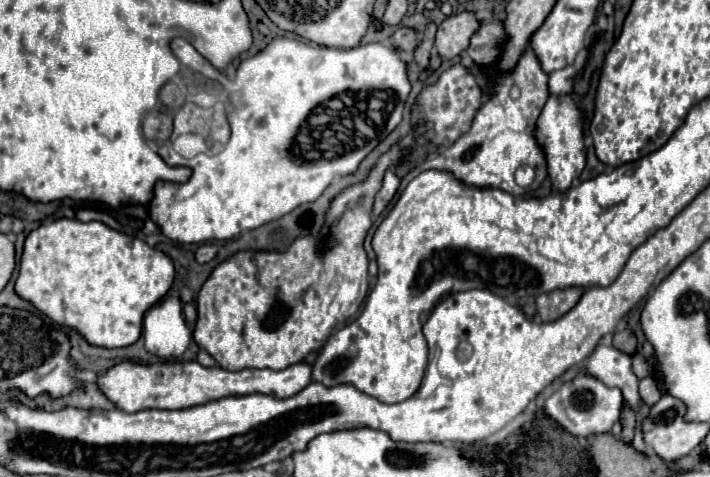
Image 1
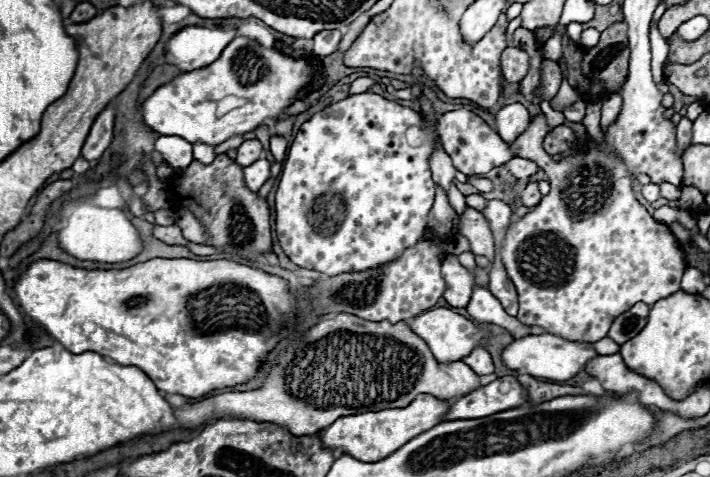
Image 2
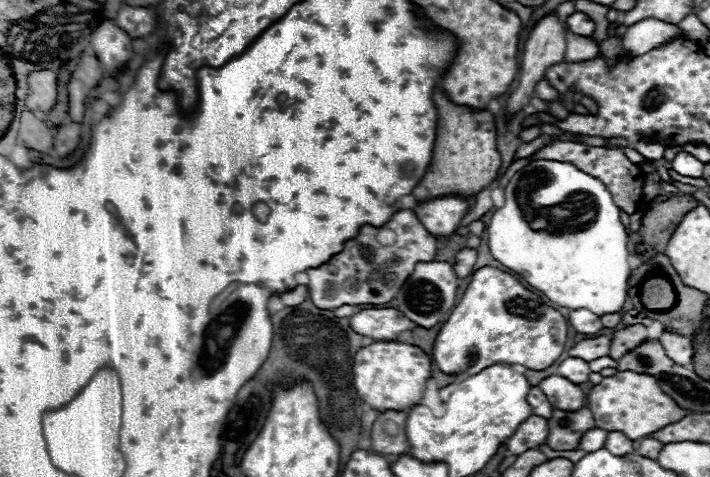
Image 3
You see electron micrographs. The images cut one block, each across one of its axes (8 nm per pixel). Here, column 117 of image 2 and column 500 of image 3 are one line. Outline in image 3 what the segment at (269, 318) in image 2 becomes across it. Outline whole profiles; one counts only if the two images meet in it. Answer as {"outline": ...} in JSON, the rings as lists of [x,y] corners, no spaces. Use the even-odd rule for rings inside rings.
{"outline":[[[492,266],[472,274],[462,300],[440,328],[432,360],[446,374],[478,374],[492,364],[522,364],[530,370],[544,370],[564,352],[568,334],[566,318],[544,304],[540,296],[526,290],[514,276]]]}

